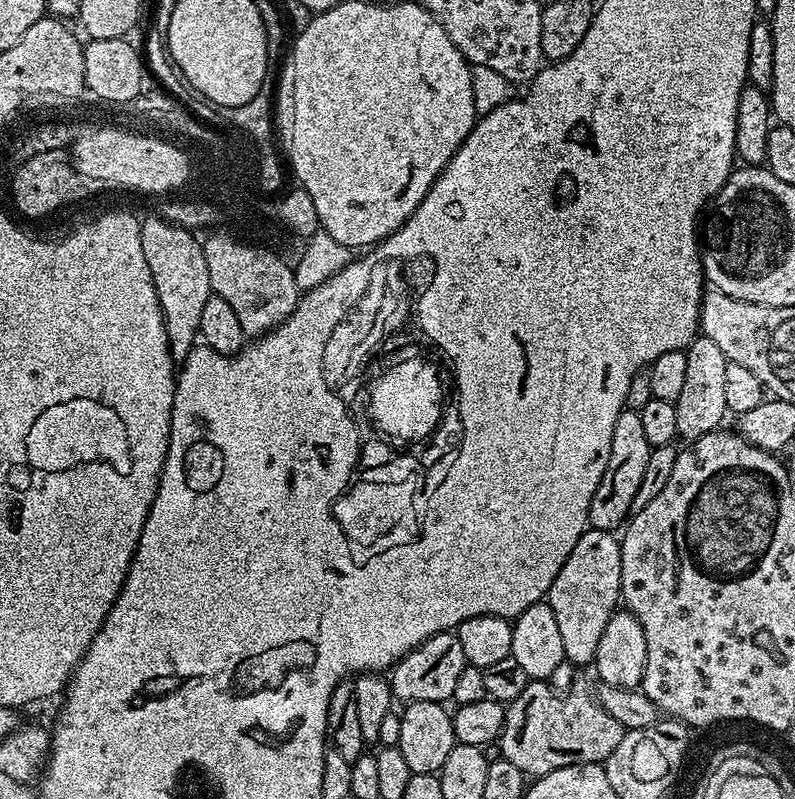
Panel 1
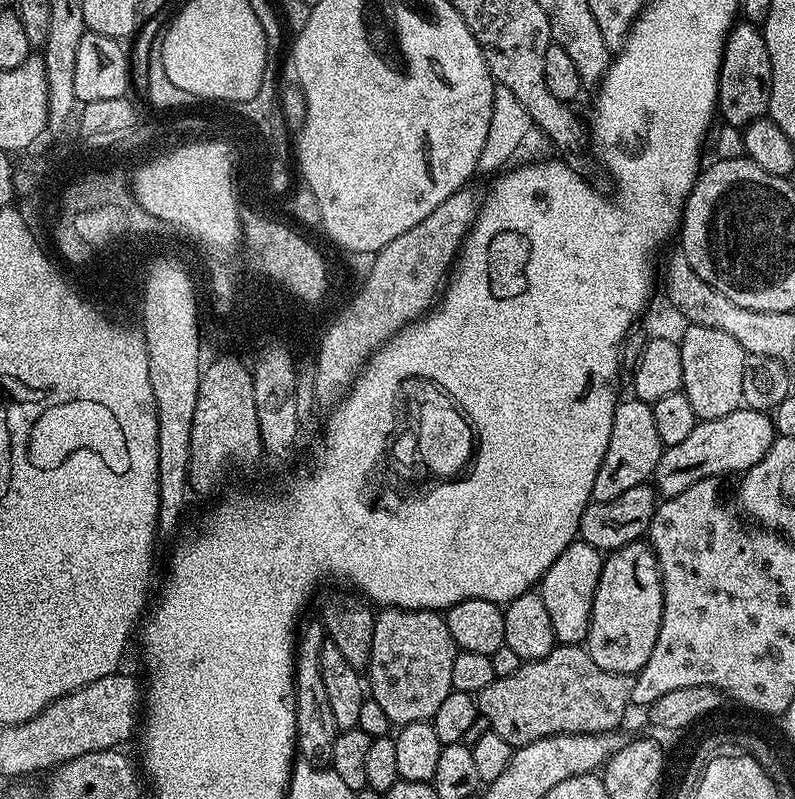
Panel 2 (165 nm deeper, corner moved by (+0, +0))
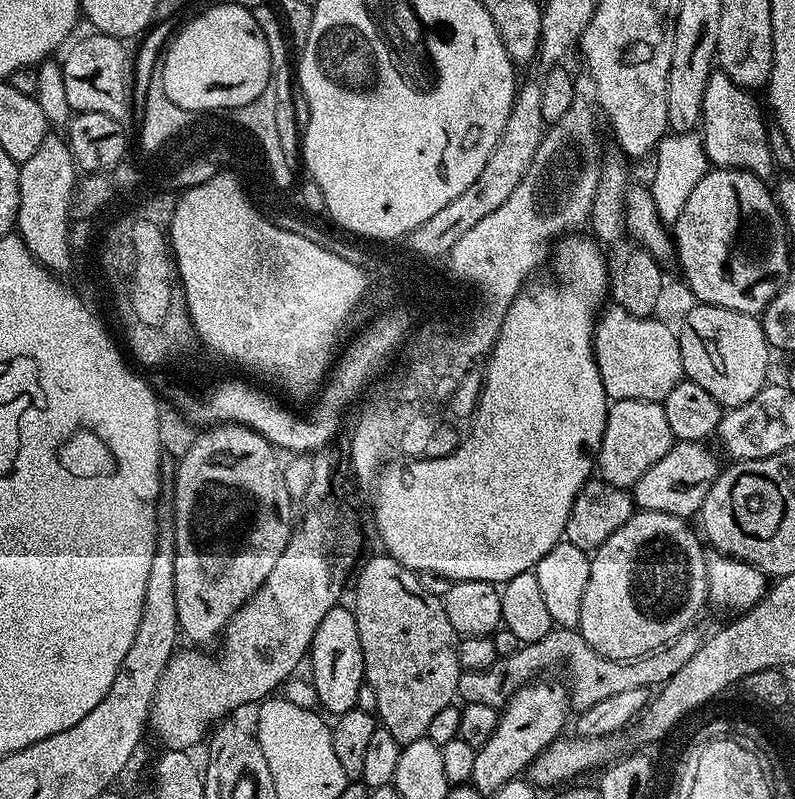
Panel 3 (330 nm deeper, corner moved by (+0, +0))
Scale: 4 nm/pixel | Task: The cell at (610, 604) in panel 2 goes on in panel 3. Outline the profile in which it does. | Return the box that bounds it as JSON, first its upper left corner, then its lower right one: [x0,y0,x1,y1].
[578,510,709,660]

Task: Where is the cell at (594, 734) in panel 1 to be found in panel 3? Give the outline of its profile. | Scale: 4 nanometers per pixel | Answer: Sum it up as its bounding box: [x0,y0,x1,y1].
[458,626,705,713]

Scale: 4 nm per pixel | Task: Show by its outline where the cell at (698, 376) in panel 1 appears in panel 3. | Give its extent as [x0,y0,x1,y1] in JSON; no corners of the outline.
[678,302,770,409]

